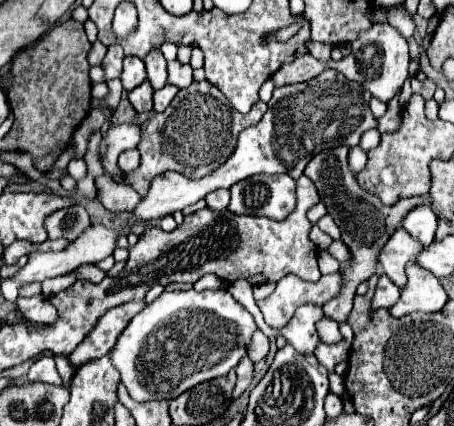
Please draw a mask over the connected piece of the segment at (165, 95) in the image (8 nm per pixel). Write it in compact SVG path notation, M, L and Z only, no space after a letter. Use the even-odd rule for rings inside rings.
M165 85L163 89L159 89L159 91L155 91L153 93L153 103L155 103L155 111L165 111L167 109L167 105L173 101L173 97L177 95L177 87L175 85Z

